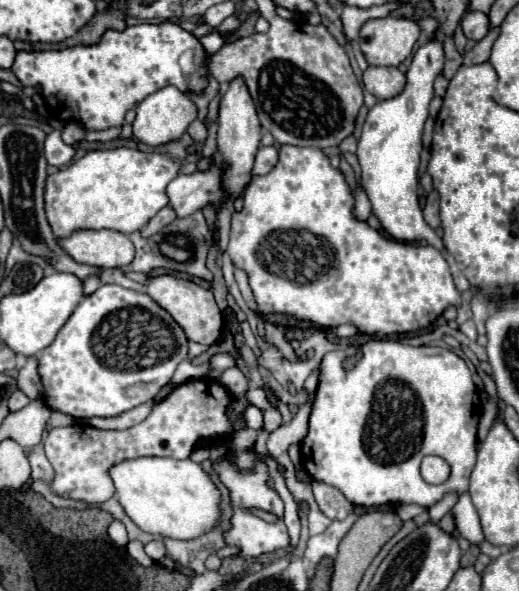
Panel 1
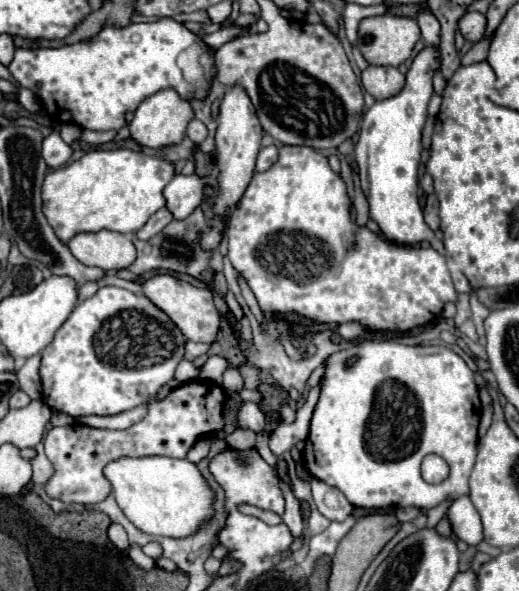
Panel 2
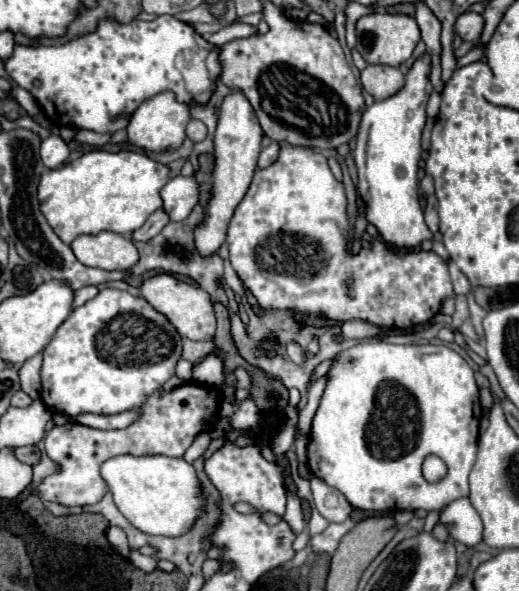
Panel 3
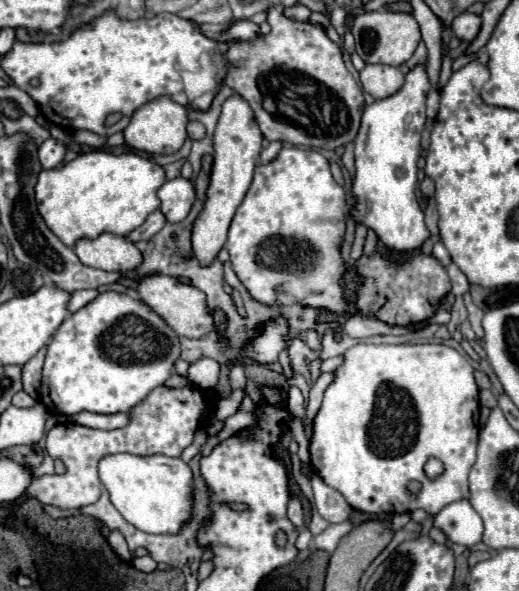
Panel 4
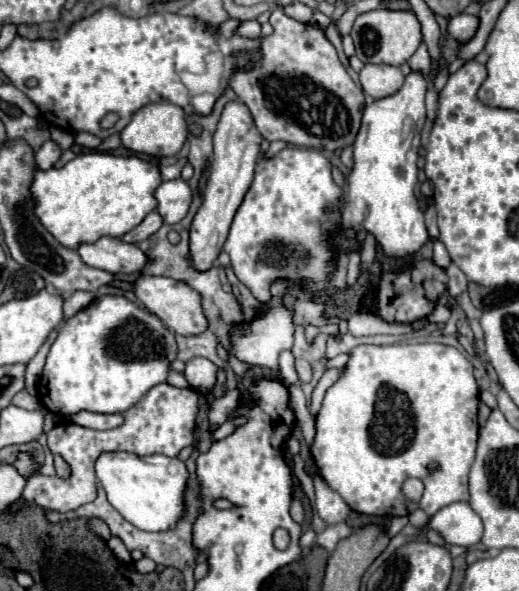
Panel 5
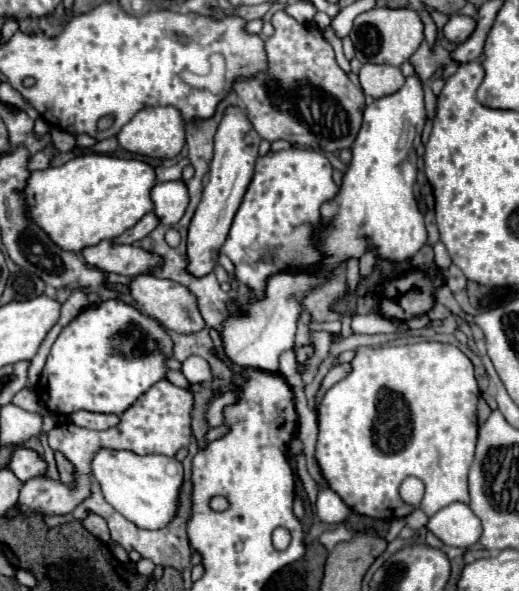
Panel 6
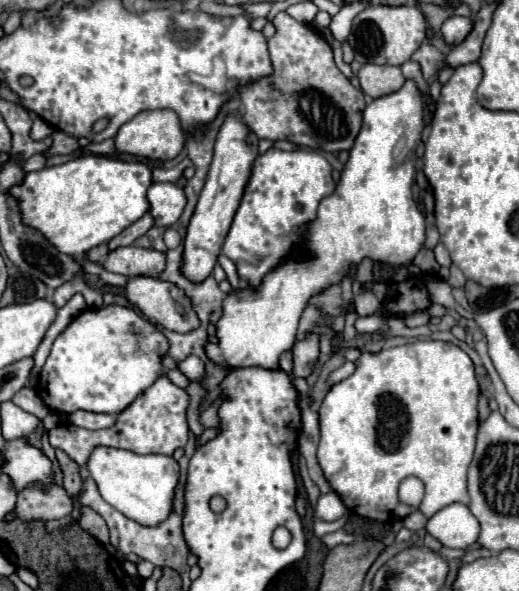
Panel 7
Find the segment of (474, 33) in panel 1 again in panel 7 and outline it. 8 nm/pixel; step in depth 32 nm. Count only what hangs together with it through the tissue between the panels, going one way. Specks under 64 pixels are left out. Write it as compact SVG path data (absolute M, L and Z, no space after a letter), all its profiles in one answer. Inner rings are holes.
M450 16L440 28L442 38L448 46L460 44L468 36L470 30L472 30L472 22L470 22L470 18L464 18L464 16Z

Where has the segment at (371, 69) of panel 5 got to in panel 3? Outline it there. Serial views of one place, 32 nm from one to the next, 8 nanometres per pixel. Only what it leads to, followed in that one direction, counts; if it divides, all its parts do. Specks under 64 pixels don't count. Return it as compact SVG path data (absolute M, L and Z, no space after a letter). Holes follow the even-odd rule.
M368 64L360 74L360 82L370 96L384 100L404 86L404 74L394 66Z

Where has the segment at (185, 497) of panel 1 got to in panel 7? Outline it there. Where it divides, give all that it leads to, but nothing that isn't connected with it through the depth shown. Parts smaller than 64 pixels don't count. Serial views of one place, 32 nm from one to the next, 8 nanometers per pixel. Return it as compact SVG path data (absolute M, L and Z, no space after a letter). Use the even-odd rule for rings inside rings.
M96 446L86 462L90 476L94 478L100 496L120 510L124 516L144 524L156 526L160 520L166 520L172 510L172 496L178 484L178 464L170 456L162 454L134 454L120 448Z

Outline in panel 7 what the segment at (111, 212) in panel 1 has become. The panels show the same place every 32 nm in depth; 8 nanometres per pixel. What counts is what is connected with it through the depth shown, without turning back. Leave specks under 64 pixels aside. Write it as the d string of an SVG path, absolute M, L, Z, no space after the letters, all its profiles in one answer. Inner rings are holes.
M90 154L74 158L60 166L46 166L38 172L28 172L20 184L14 184L10 188L10 194L16 196L18 200L22 224L44 234L44 238L56 250L72 256L74 260L84 260L88 250L106 244L108 240L112 240L112 236L120 234L124 228L128 228L132 222L136 222L140 216L148 212L146 190L150 184L152 178L150 178L150 168L146 164Z

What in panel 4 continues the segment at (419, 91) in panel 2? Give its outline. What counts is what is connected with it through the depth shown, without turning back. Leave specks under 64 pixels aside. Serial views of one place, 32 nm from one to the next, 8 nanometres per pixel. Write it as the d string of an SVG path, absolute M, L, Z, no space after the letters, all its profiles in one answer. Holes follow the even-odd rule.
M416 66L408 72L406 84L392 96L376 100L364 108L362 128L354 140L356 172L352 176L354 206L348 208L348 218L374 230L386 250L396 254L416 252L428 238L424 214L416 200L418 182L418 136L426 122L426 94L430 82L426 70Z

